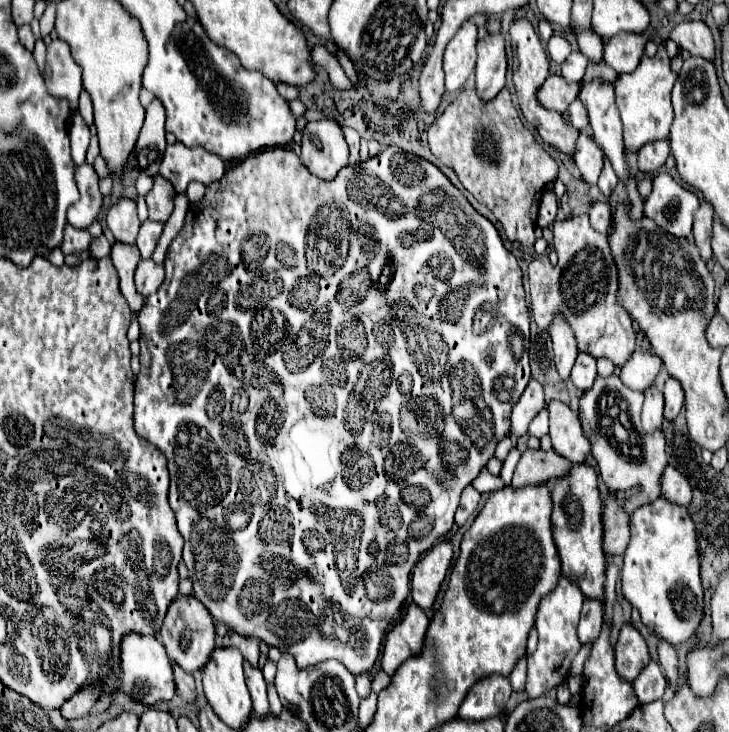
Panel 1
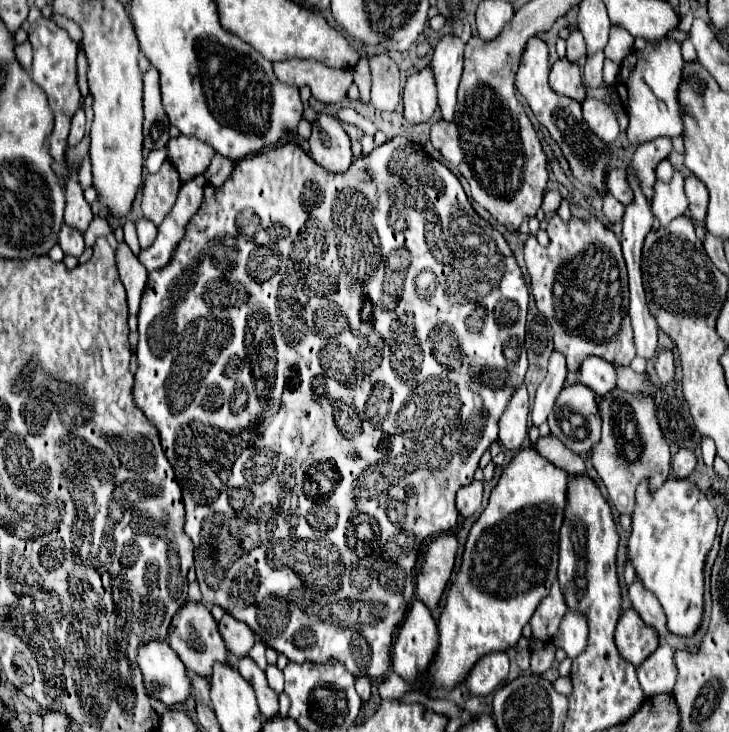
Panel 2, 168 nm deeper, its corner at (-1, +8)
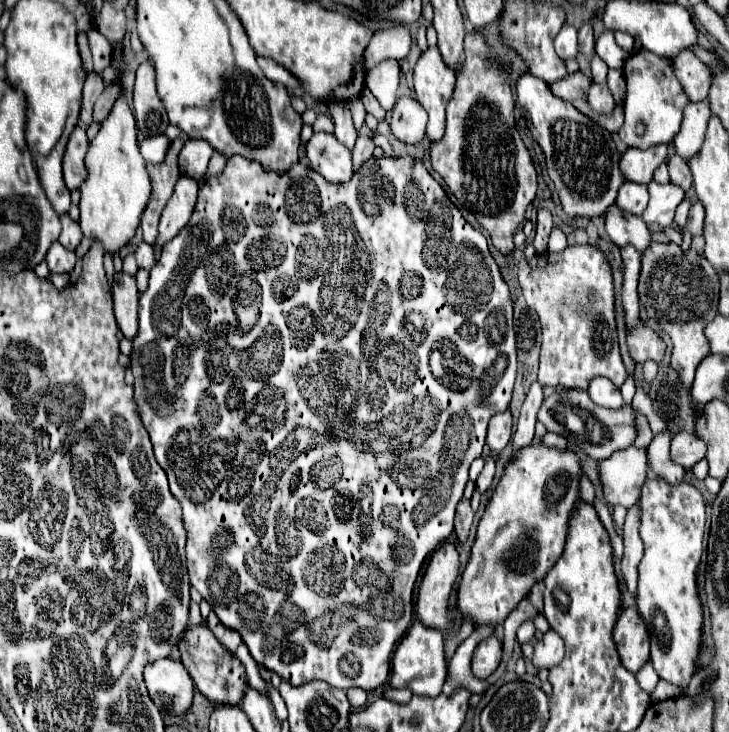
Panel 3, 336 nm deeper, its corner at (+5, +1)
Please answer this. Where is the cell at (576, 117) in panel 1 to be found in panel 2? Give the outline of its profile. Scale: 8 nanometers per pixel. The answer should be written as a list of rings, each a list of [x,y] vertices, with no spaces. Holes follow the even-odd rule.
[[[598,52],[596,56],[586,60],[584,66],[584,82],[586,82],[586,90],[592,92],[596,90],[604,80],[602,80],[602,64],[604,64],[604,52]]]

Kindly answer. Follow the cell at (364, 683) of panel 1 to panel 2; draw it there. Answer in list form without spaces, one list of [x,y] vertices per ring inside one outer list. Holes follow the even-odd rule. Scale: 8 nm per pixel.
[[[358,676],[356,678],[356,692],[360,694],[362,700],[368,700],[372,694],[372,682],[366,676]]]

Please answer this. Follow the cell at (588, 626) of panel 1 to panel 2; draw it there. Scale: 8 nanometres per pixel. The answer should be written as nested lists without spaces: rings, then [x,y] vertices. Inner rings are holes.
[[[566,612],[558,630],[556,644],[562,646],[570,658],[576,658],[588,644],[588,620],[584,620],[580,612]]]

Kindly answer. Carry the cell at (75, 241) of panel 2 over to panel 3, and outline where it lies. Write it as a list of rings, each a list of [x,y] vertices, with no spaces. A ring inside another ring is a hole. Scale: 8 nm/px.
[[[58,241],[50,247],[46,255],[46,263],[50,273],[70,273],[76,265],[76,255],[72,251],[66,251]]]

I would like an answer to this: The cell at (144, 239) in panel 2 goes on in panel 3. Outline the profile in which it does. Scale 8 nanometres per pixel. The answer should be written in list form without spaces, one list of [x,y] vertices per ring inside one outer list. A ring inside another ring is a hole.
[[[140,243],[138,249],[136,249],[136,261],[138,261],[138,267],[152,267],[156,263],[156,255],[154,255],[154,249],[148,245],[148,243]]]

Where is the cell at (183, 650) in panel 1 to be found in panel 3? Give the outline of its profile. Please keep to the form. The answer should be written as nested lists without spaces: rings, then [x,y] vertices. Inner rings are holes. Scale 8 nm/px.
[[[206,625],[188,627],[178,643],[178,651],[196,689],[208,701],[212,701],[214,705],[238,705],[242,701],[242,695],[248,687],[244,665],[236,655],[232,655],[218,643],[218,639],[212,635],[212,631]]]

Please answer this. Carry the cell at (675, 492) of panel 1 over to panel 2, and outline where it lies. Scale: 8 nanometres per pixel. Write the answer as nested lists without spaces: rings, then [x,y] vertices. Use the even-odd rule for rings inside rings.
[[[678,450],[672,458],[672,470],[676,478],[688,478],[696,466],[696,456],[692,450]]]

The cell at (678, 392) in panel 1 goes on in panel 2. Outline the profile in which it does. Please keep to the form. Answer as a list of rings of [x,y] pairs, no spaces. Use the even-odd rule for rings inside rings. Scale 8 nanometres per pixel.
[[[664,350],[658,354],[656,358],[656,372],[658,372],[658,378],[662,380],[662,386],[668,388],[672,382],[674,382],[674,376],[676,376],[676,358],[670,350]]]

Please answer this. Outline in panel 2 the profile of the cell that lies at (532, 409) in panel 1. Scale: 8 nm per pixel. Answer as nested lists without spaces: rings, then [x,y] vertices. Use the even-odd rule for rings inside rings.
[[[522,384],[510,404],[506,406],[506,412],[500,418],[500,444],[512,450],[518,450],[526,438],[528,432],[528,408],[530,408],[530,398],[528,398],[528,390]]]

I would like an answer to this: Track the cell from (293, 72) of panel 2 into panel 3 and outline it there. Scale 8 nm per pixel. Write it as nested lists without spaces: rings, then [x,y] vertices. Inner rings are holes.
[[[258,57],[258,65],[260,69],[266,73],[268,79],[274,79],[274,81],[280,81],[282,85],[286,85],[288,89],[300,89],[298,85],[298,79],[294,79],[282,65],[278,65],[274,59],[264,59],[264,57]]]

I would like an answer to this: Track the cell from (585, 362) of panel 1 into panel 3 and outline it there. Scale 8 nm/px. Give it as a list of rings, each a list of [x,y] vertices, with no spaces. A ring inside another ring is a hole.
[[[602,377],[592,379],[588,393],[590,393],[592,401],[594,401],[596,405],[600,405],[600,407],[618,409],[618,407],[624,405],[622,395],[620,395],[620,389],[614,387],[614,383],[610,383],[610,379],[602,379]]]

